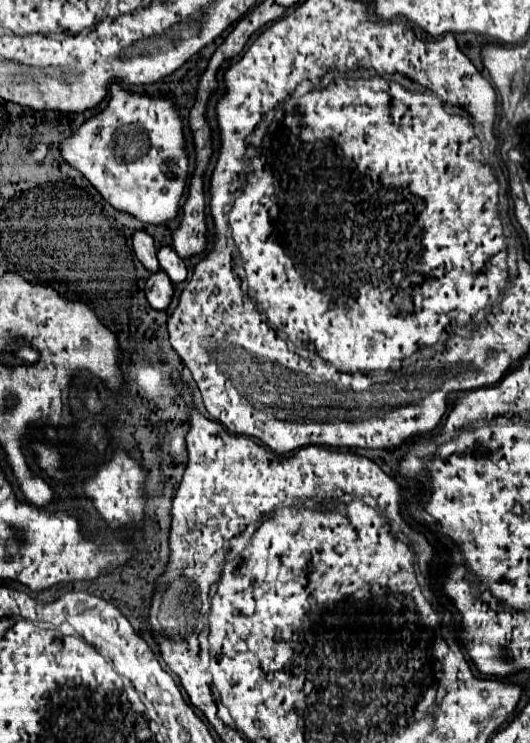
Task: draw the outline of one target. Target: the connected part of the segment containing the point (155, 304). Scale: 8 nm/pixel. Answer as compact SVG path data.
M164 270L152 272L146 282L146 298L148 298L150 306L156 310L168 308L172 294L174 294L174 288L172 288L168 274Z

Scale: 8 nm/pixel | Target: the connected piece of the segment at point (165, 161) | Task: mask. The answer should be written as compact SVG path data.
M120 84L110 86L110 102L96 118L84 122L76 134L60 144L64 160L80 170L90 184L106 198L116 210L124 210L148 224L164 224L178 212L178 202L188 178L188 158L184 154L184 136L180 116L166 100L150 100L126 92Z

